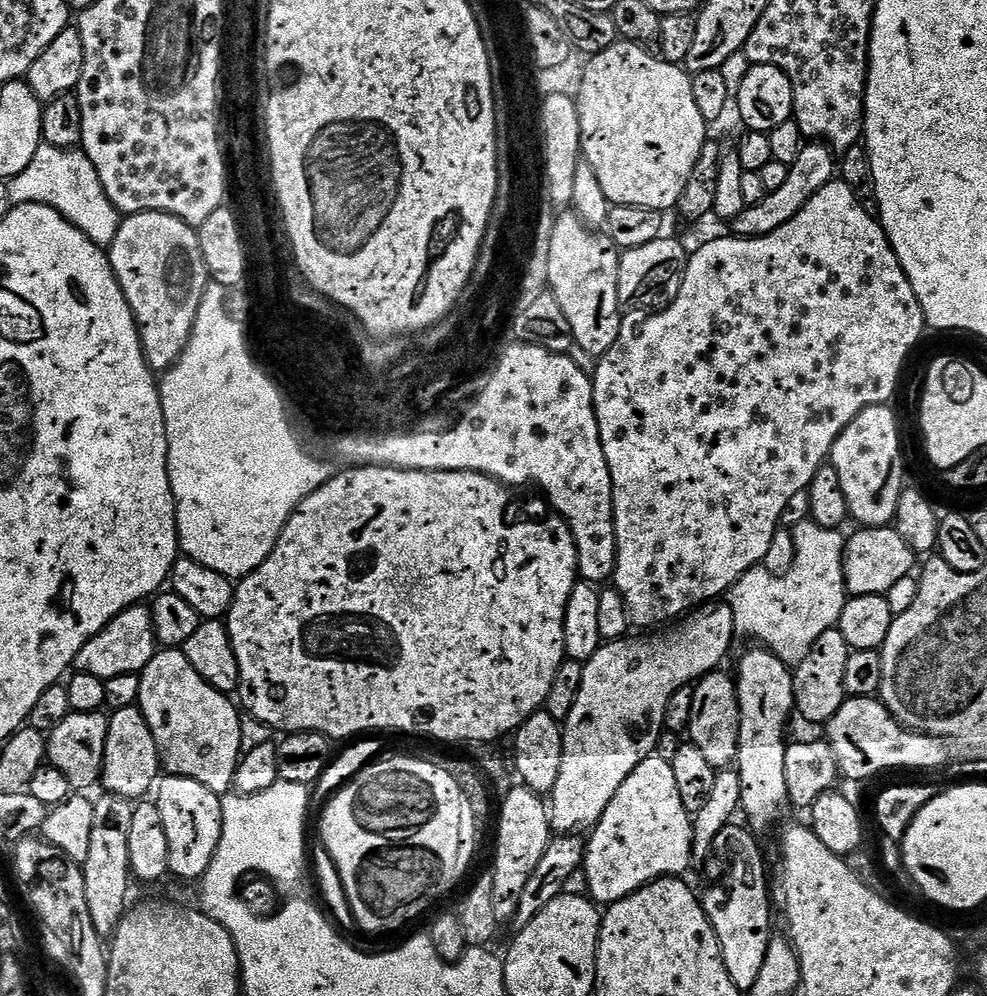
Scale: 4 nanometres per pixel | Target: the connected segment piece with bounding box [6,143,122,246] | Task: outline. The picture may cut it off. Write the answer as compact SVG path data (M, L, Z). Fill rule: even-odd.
M41 143L38 154L34 154L34 162L22 170L22 174L7 181L8 196L13 205L45 204L58 210L86 238L95 244L111 246L120 229L122 214L106 198L106 190L94 170L94 162L84 151L76 148L59 148Z

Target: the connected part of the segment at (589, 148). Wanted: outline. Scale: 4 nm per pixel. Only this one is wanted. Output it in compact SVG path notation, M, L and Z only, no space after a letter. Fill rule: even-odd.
M618 42L593 56L575 101L581 120L580 151L598 176L609 204L649 208L660 214L663 208L677 207L691 171L702 154L702 119L697 103L692 100L693 77L681 65L671 64L648 52L649 49L640 43Z

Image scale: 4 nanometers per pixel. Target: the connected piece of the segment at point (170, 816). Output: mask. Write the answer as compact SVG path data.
M165 775L155 789L154 803L158 806L158 814L162 814L162 827L166 830L169 873L173 877L176 875L180 880L199 881L206 874L206 870L218 850L218 842L222 838L223 799L216 796L214 790L206 790L206 786L202 786L202 782L194 782L194 778Z

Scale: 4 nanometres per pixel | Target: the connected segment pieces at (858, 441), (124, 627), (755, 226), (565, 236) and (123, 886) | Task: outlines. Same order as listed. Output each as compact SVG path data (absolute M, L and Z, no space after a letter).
M879 404L862 410L862 414L858 414L850 426L846 426L832 447L830 466L838 470L838 482L848 503L848 515L853 521L857 520L857 525L866 528L882 528L895 521L900 495L906 487L904 460L900 457L900 424L890 409L888 404Z
M133 606L118 613L102 631L90 638L90 642L86 642L86 646L82 646L82 650L78 650L74 668L77 672L94 674L99 680L105 681L118 678L118 674L143 672L157 651L158 641L152 626L151 611L144 606Z
M808 142L803 145L798 154L798 158L789 167L786 184L778 190L767 193L761 204L753 204L744 209L744 212L738 214L735 220L731 221L730 228L737 237L751 238L754 236L765 236L778 226L786 226L822 186L826 186L833 180L838 172L838 160L831 148L827 144L819 142Z
M568 210L565 216L551 225L552 237L549 240L548 288L558 298L558 306L562 306L562 314L566 314L566 322L570 322L572 338L577 349L581 348L591 358L599 358L618 342L618 330L622 319L622 305L618 294L618 266L620 265L619 247L612 245L608 236L600 236L599 231L590 230L575 211Z
M104 794L101 800L95 801L94 830L90 830L90 854L82 861L84 873L84 889L86 890L86 906L90 906L90 918L94 922L94 930L98 934L108 938L115 933L116 927L124 917L128 900L128 880L130 881L130 869L128 859L130 858L130 818L132 817L133 801L123 800L120 796Z

